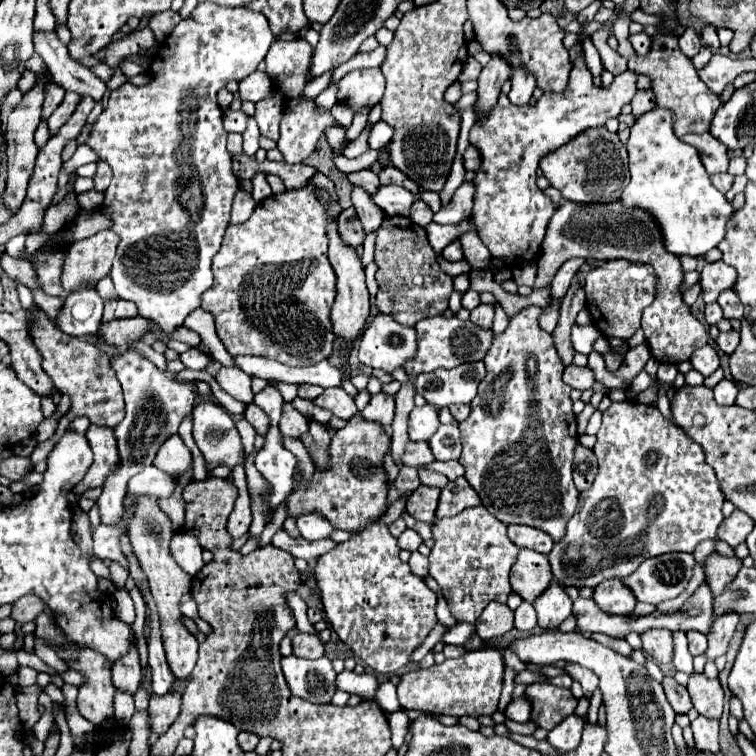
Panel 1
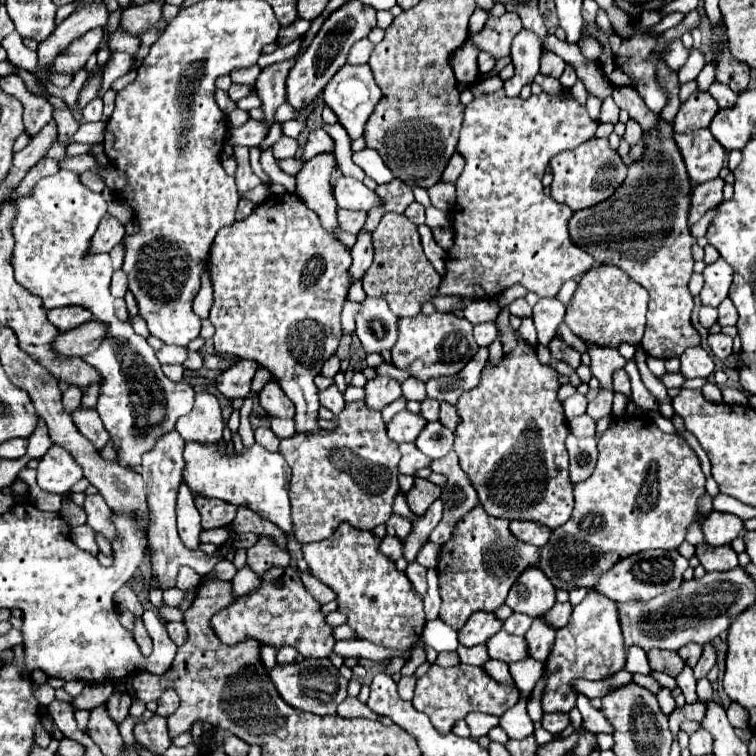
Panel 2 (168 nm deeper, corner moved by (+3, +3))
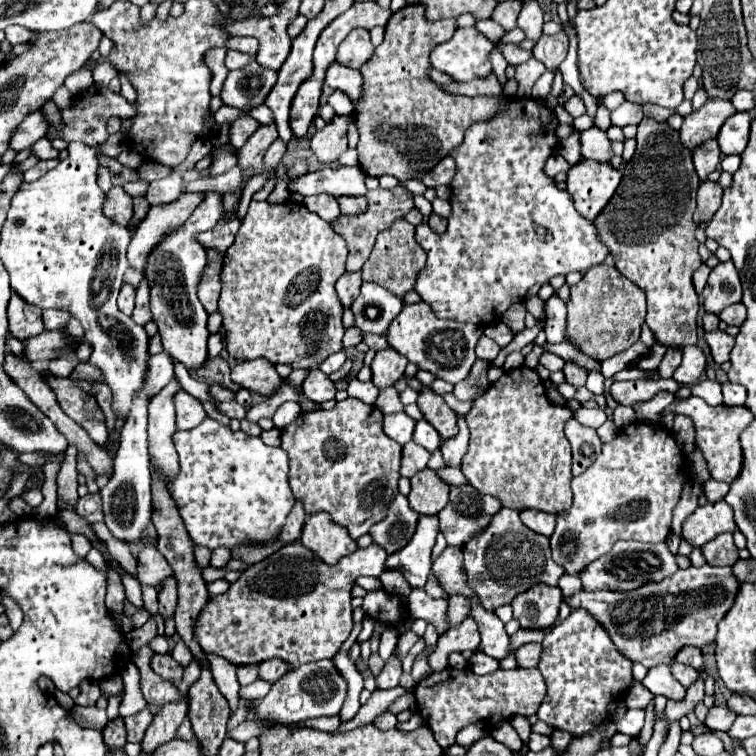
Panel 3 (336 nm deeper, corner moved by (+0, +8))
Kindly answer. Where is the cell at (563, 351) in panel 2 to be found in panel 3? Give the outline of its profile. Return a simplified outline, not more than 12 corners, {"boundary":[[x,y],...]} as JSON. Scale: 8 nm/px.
{"boundary":[[567,360],[563,372],[575,388],[585,386],[587,370]]}

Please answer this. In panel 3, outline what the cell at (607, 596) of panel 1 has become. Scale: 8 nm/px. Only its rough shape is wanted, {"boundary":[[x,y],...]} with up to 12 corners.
{"boundary":[[583,608],[543,640],[539,720],[583,736],[631,686],[631,660]]}

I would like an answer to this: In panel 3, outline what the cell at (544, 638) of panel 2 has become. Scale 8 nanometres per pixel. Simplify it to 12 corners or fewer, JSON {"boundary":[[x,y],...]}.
{"boundary":[[541,644],[515,650],[521,668],[535,668],[541,658]]}

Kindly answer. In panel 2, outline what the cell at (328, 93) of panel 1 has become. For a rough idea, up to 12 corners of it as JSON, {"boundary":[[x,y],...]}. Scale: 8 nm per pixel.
{"boundary":[[296,119],[282,123],[286,137],[298,137],[306,121]]}

